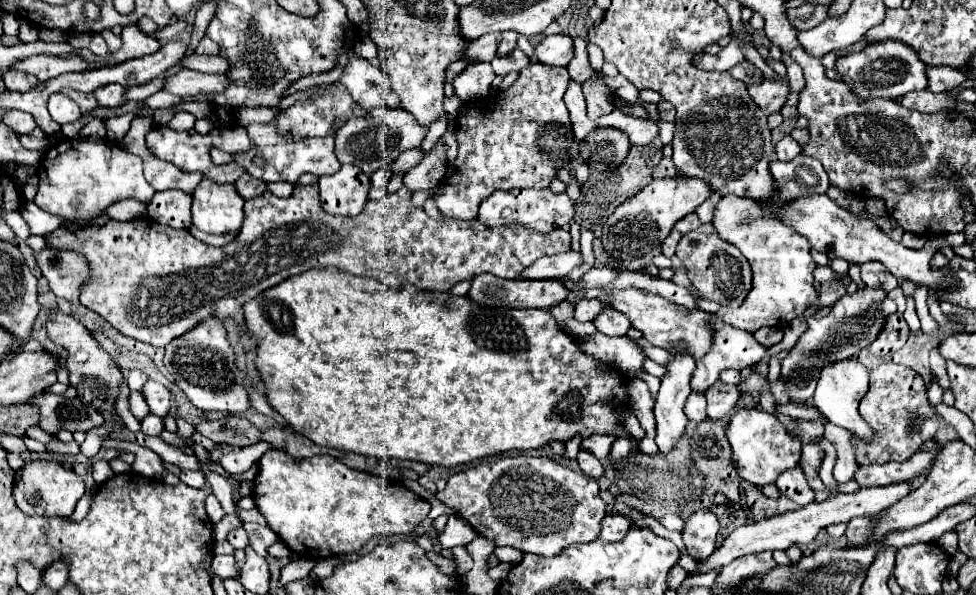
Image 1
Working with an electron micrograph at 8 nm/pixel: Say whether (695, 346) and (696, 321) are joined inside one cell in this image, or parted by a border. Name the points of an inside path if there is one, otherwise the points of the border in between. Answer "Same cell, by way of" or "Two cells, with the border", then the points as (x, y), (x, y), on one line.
Same cell, by way of (693, 341)

